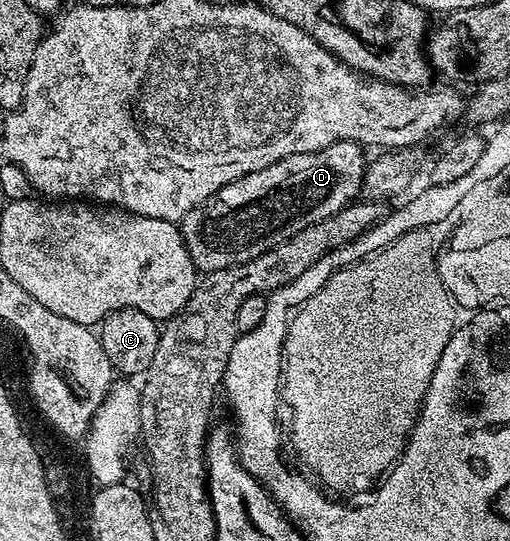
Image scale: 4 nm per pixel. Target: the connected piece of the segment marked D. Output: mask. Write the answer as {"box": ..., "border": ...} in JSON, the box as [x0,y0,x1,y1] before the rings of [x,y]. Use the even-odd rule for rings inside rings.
{"box":[178,142,366,271],"border":[[[335,142],[321,150],[286,156],[218,188],[178,223],[197,271],[221,270],[254,260],[294,232],[337,214],[360,193],[366,169],[364,154],[365,147],[359,142]]]}

